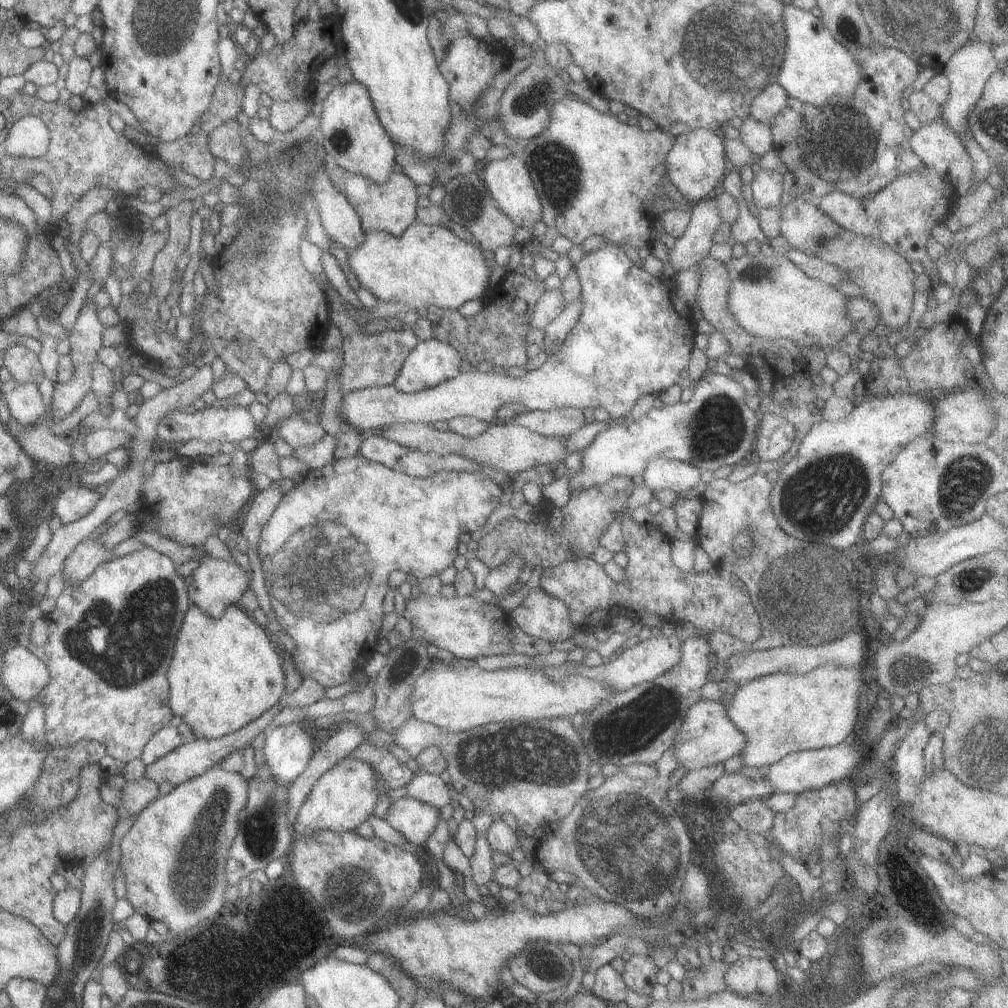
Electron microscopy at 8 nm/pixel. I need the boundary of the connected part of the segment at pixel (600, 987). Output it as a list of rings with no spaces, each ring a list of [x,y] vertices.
[[[609,963],[600,966],[593,974],[594,983],[589,990],[591,993],[612,1007],[618,1002],[623,1002],[627,988],[620,975],[613,970]]]

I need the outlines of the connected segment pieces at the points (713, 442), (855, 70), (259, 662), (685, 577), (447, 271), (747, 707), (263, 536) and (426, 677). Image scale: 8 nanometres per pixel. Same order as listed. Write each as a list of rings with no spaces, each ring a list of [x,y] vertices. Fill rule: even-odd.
[[[709,369],[691,387],[693,394],[687,402],[679,401],[659,409],[651,407],[637,420],[629,422],[623,418],[595,434],[594,440],[582,450],[579,470],[572,475],[567,474],[570,494],[601,486],[613,477],[638,481],[648,460],[654,456],[689,463],[701,473],[746,462],[752,451],[759,415],[744,403],[743,387],[737,381],[712,373]]]
[[[786,3],[782,10],[782,26],[785,54],[774,80],[789,97],[802,103],[821,106],[827,98],[847,98],[854,93],[862,77],[859,63],[850,50],[840,45],[829,34],[820,18]]]
[[[190,604],[183,613],[178,632],[167,670],[168,705],[185,722],[193,738],[209,740],[235,732],[277,704],[284,691],[284,670],[277,642],[259,627],[251,614],[235,604],[229,605],[219,618],[209,618]]]
[[[629,517],[622,520],[621,529],[625,536],[623,551],[627,556],[627,563],[623,568],[624,579],[620,582],[610,579],[603,571],[602,565],[589,558],[566,560],[554,567],[539,571],[535,576],[537,588],[566,604],[568,618],[575,630],[584,631],[585,628],[593,625],[607,627],[609,619],[619,614],[634,618],[648,612],[657,615],[661,622],[668,623],[687,617],[695,628],[703,631],[704,635],[721,631],[735,636],[746,645],[759,638],[760,620],[751,604],[745,585],[734,574],[714,567],[701,573],[679,570],[670,559],[670,538],[662,535],[651,524],[636,524]]]
[[[414,220],[396,237],[383,231],[367,231],[363,242],[347,251],[346,257],[347,266],[359,281],[359,286],[367,289],[380,301],[403,303],[415,310],[436,306],[457,312],[467,300],[485,300],[489,297],[486,289],[489,289],[487,282],[491,270],[485,265],[482,251],[479,246],[457,238],[447,227],[435,223],[425,225]]]
[[[827,663],[805,674],[771,673],[744,681],[731,694],[726,715],[745,737],[745,746],[738,754],[746,767],[768,766],[786,754],[807,749],[838,745],[855,732],[858,720],[858,698],[866,685],[861,680],[861,665],[845,668]]]
[[[359,455],[342,459],[331,459],[322,467],[309,469],[302,478],[303,480],[300,483],[295,484],[291,490],[281,497],[279,504],[275,506],[269,518],[264,522],[256,542],[256,555],[260,560],[265,582],[267,578],[271,582],[270,600],[275,600],[275,604],[270,602],[270,605],[276,621],[280,626],[280,630],[287,634],[289,639],[293,640],[293,644],[295,644],[295,652],[290,654],[295,668],[300,672],[301,676],[312,678],[321,686],[329,688],[351,680],[353,673],[362,670],[371,655],[376,652],[377,633],[384,615],[382,604],[387,596],[386,593],[390,591],[386,583],[388,574],[393,572],[393,570],[401,570],[405,572],[407,577],[413,575],[419,581],[425,580],[426,577],[431,575],[437,575],[444,568],[452,566],[453,558],[457,555],[457,538],[459,538],[459,534],[479,529],[486,523],[487,516],[493,512],[495,507],[499,506],[498,498],[501,494],[501,487],[485,475],[463,471],[441,471],[425,478],[412,477],[411,475],[391,470],[382,464],[364,459]],[[290,534],[293,534],[293,560],[295,562],[287,564],[287,568],[283,568],[283,572],[279,568],[271,570],[269,568],[269,556],[283,546],[283,542],[290,537]],[[345,554],[359,556],[359,558],[363,554],[363,562],[359,562],[359,566],[357,566],[355,564],[357,560],[349,560],[349,564],[347,564],[345,562]]]
[[[431,658],[427,668],[413,681],[410,694],[410,709],[417,720],[452,733],[460,733],[489,723],[507,722],[507,720],[543,720],[543,718],[571,718],[575,713],[587,714],[599,703],[607,701],[615,692],[605,683],[595,682],[584,676],[571,675],[553,682],[544,674],[529,667],[511,667],[484,671],[475,666],[458,669]]]

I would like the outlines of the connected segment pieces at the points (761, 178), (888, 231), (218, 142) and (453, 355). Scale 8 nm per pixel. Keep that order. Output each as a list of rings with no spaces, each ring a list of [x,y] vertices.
[[[761,169],[749,184],[752,194],[749,209],[764,209],[778,204],[782,193],[782,174],[770,169]]]
[[[931,167],[896,176],[872,197],[856,199],[841,191],[831,191],[817,201],[816,207],[837,226],[856,235],[875,237],[883,241],[907,263],[919,262],[924,272],[935,271],[935,262],[925,252],[930,229],[943,222],[957,199],[954,188],[943,182]]]
[[[236,119],[222,122],[221,125],[210,130],[206,143],[214,159],[226,162],[234,169],[244,162],[245,149]]]
[[[437,339],[419,341],[407,354],[391,385],[404,393],[414,393],[441,384],[460,373],[459,353]]]

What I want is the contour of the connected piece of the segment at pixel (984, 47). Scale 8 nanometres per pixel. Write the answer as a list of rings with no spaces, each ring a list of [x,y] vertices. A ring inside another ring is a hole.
[[[967,41],[958,48],[947,62],[943,63],[940,71],[949,81],[949,92],[945,102],[940,105],[940,117],[959,138],[969,134],[966,126],[966,116],[983,90],[987,79],[998,69],[1000,62],[993,59],[993,45],[990,42]]]

